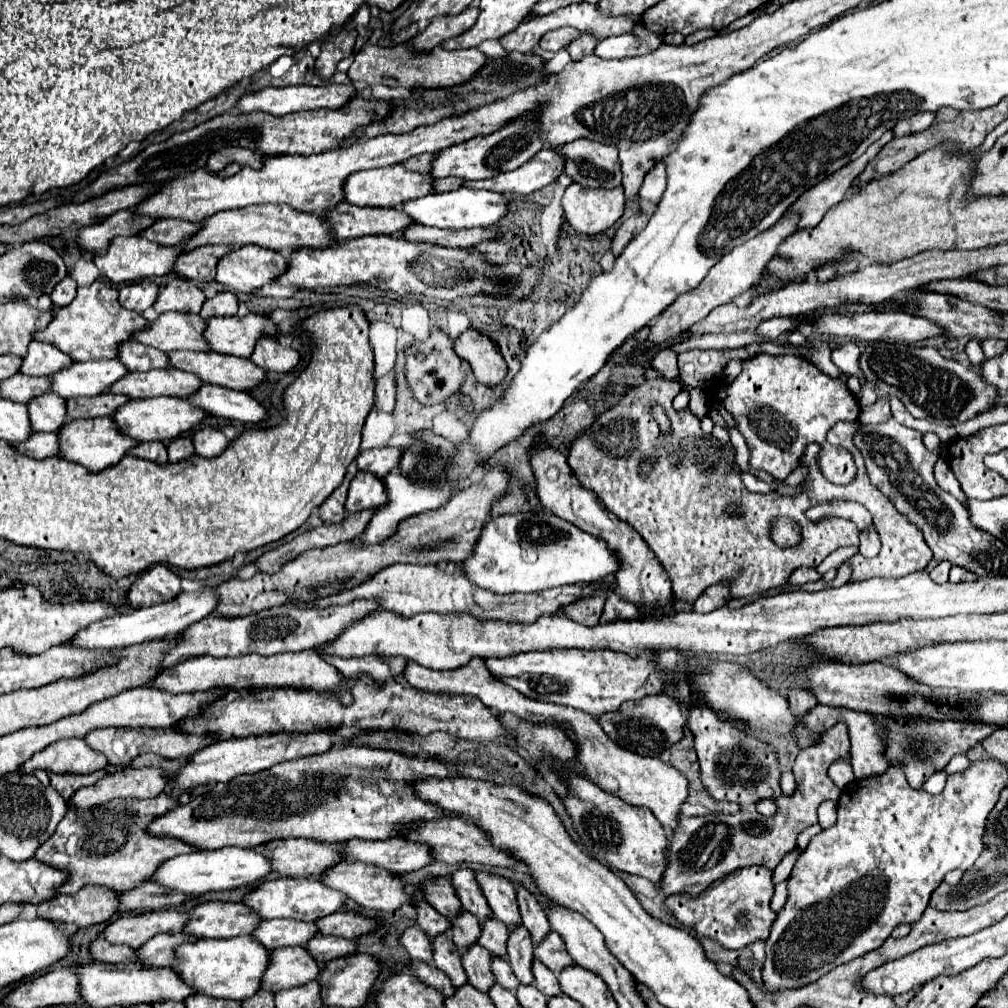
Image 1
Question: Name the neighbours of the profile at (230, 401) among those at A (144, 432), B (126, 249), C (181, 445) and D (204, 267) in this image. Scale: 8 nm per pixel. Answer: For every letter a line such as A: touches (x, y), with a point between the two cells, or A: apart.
A: touches (197, 407)
B: apart
C: apart
D: apart

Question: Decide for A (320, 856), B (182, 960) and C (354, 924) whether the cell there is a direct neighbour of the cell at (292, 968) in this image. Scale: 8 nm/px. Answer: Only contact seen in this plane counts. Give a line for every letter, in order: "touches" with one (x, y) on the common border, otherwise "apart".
A: apart
B: touches (264, 970)
C: apart

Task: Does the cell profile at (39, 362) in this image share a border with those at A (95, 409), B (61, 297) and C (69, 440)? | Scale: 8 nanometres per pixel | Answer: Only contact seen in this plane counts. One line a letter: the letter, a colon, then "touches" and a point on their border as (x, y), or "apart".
A: apart
B: apart
C: apart

